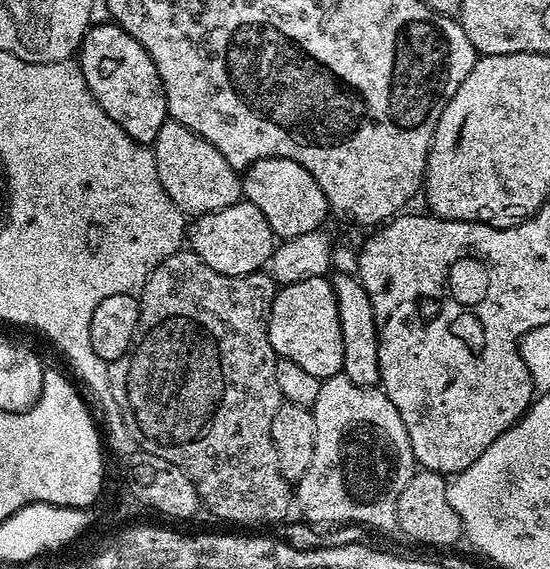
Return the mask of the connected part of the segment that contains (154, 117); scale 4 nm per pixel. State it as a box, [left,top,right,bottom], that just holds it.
[77,21,169,145]

